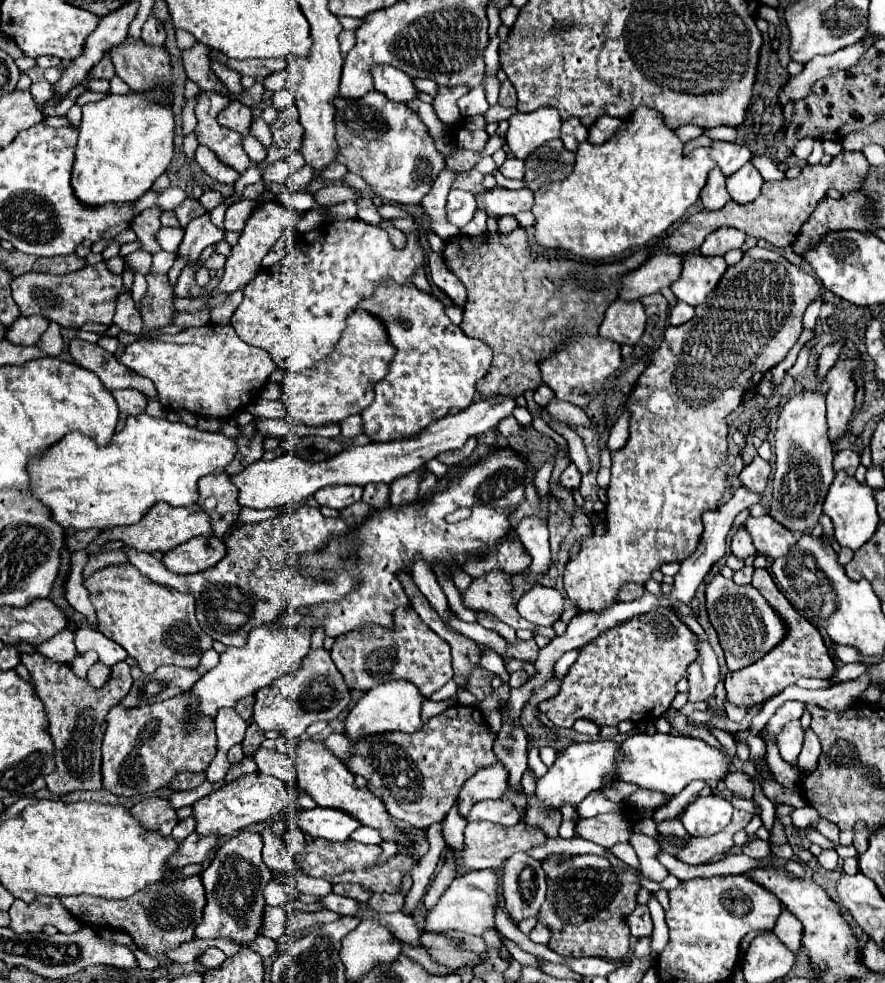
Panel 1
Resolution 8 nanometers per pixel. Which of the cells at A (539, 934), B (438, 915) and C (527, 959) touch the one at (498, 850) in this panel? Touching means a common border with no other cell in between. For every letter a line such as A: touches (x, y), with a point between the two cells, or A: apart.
A: apart
B: touches (478, 869)
C: apart

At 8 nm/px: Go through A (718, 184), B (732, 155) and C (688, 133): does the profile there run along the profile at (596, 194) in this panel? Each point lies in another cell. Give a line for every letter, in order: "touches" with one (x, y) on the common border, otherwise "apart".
A: touches (705, 183)
B: touches (710, 156)
C: touches (678, 137)

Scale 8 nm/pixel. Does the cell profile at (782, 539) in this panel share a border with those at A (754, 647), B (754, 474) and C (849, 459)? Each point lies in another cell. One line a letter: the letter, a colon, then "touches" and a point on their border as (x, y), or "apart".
A: apart
B: apart
C: apart

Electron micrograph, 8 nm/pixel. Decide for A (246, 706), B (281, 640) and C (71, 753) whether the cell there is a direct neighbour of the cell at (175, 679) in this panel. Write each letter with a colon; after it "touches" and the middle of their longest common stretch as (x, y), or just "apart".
A: apart
B: touches (196, 682)
C: touches (128, 692)

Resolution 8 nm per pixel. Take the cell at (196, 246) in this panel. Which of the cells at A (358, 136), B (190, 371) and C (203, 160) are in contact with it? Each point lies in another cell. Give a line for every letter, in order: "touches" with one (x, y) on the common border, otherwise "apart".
A: apart
B: apart
C: apart

